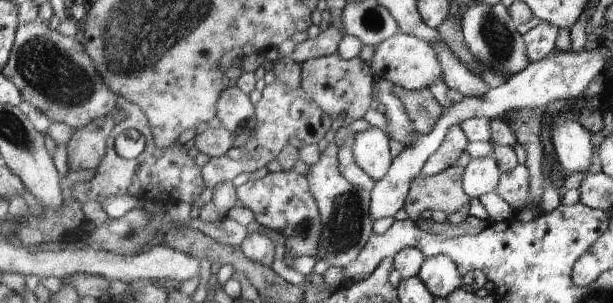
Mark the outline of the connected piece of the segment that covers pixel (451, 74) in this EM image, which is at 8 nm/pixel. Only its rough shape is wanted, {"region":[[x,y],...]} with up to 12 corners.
{"region":[[431,43],[443,81],[464,97],[489,88],[444,43]]}

